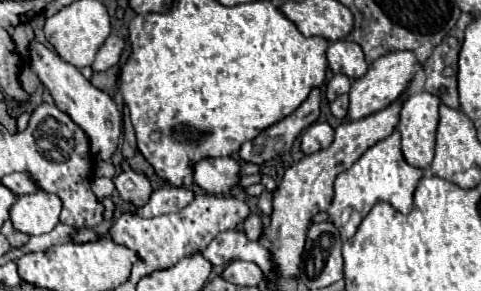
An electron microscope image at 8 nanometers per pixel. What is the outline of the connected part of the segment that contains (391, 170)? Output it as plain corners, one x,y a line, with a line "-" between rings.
395,129
387,139
375,143
371,149
367,149
353,167
339,173
335,179
335,197
331,207
327,209
329,219
335,223
335,227
341,233
341,239
349,239
355,235
361,219
371,211
371,207
377,201
391,203
397,211
407,215
413,209
413,195
419,185
419,179
423,177
423,169
413,167
405,161
401,153
401,135

